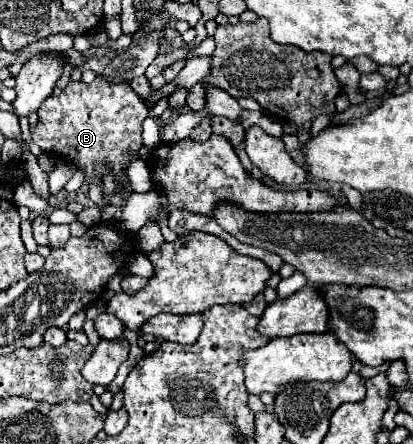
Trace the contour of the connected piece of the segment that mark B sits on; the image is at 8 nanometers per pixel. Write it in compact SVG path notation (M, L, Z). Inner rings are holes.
M97 75L91 83L69 81L69 85L61 91L61 95L51 95L45 99L39 109L39 123L31 133L35 145L39 145L45 153L53 153L63 161L73 159L73 163L83 169L85 185L99 183L103 185L105 173L115 177L115 193L109 197L109 205L123 207L123 179L127 167L131 165L129 153L137 157L143 147L141 139L141 123L149 117L149 109L145 101L129 87L129 83L109 83L101 75Z

